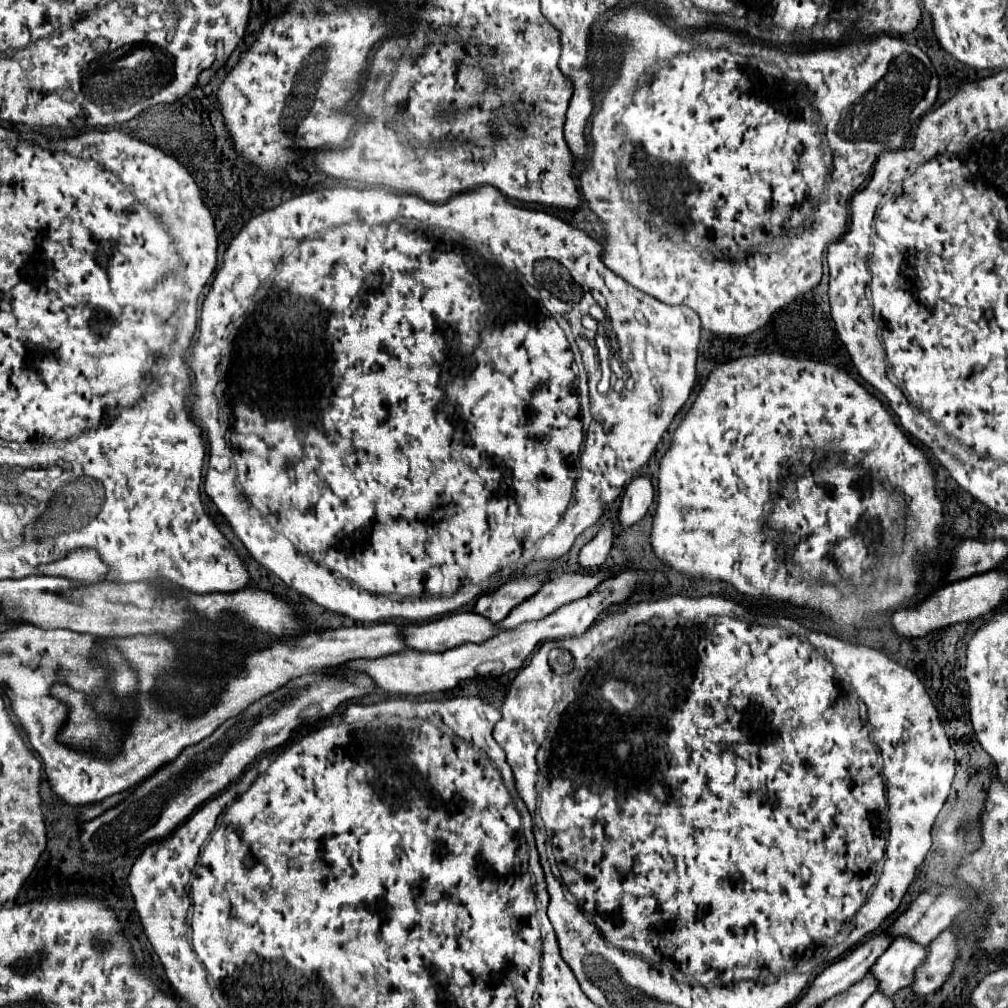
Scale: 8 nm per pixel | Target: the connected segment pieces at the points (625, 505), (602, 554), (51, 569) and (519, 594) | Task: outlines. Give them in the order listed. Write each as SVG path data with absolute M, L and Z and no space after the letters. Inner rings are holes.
M648 476L634 478L626 488L618 510L618 522L622 530L628 530L632 524L636 524L648 512L652 500L654 500L654 488L650 484L650 478Z
M604 522L600 532L592 538L592 542L588 542L582 550L580 550L580 556L578 556L578 564L584 568L584 570L592 570L592 568L600 568L604 562L606 562L606 556L612 548L612 522Z
M76 550L64 556L58 562L40 566L42 576L60 576L60 578L70 578L82 586L86 584L96 584L96 582L106 582L104 574L106 562L102 562L100 554L96 550Z
M518 578L518 580L506 582L496 592L480 596L472 612L482 614L492 622L500 622L510 614L514 606L524 602L524 598L528 598L528 594L534 594L538 588L540 588L538 578Z

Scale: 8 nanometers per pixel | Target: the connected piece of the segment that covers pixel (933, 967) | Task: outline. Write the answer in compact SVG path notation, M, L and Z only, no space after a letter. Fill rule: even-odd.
M944 930L944 934L940 934L940 938L932 942L932 946L928 948L928 956L914 972L914 982L910 984L912 996L922 998L938 990L946 982L954 966L956 950L958 950L956 930Z

